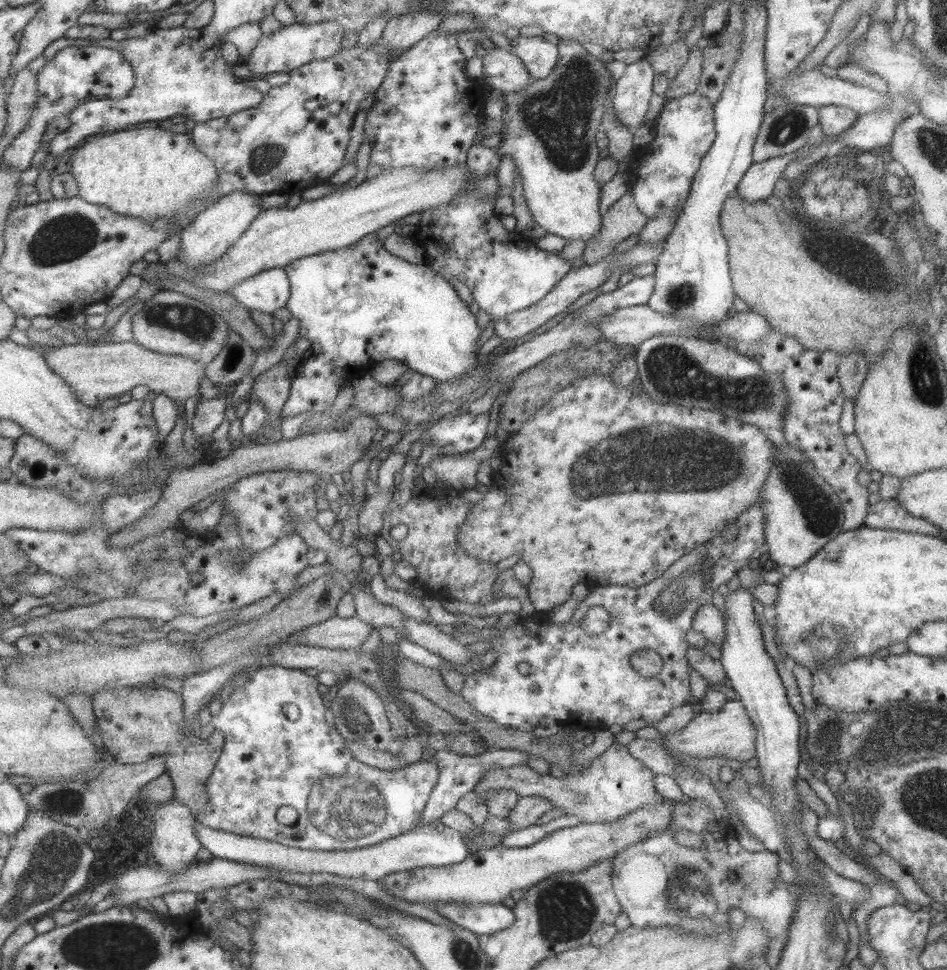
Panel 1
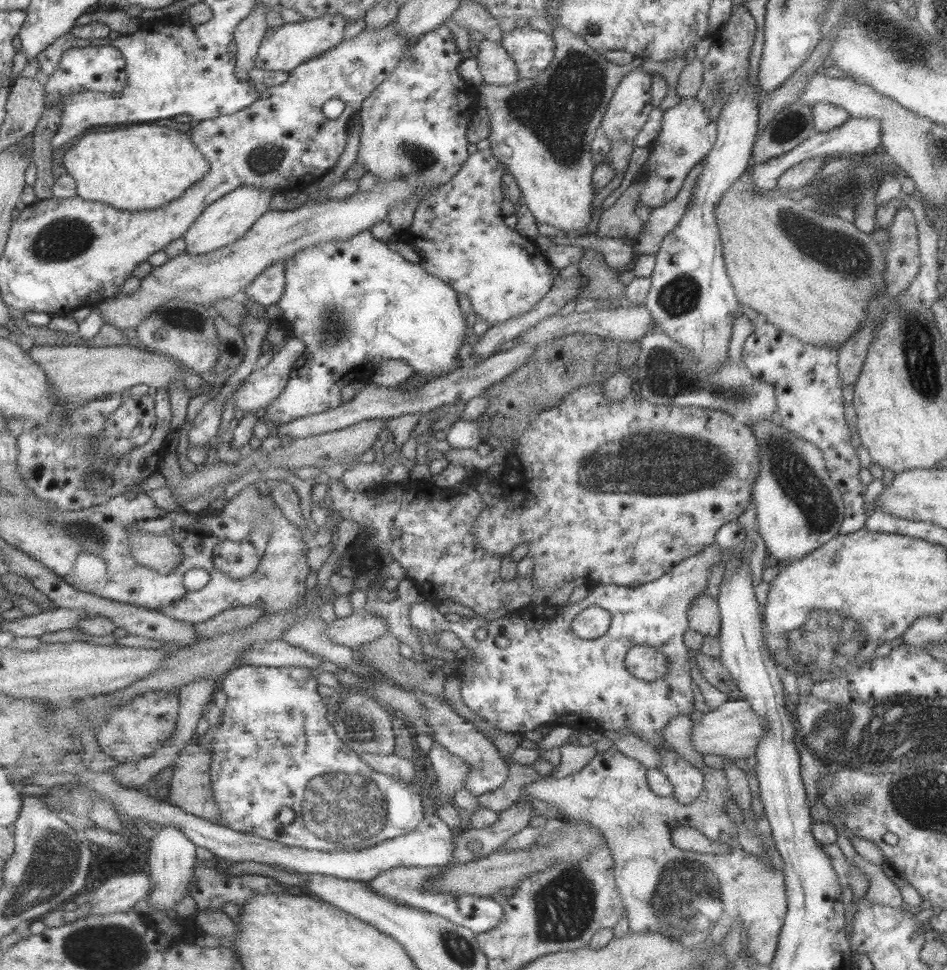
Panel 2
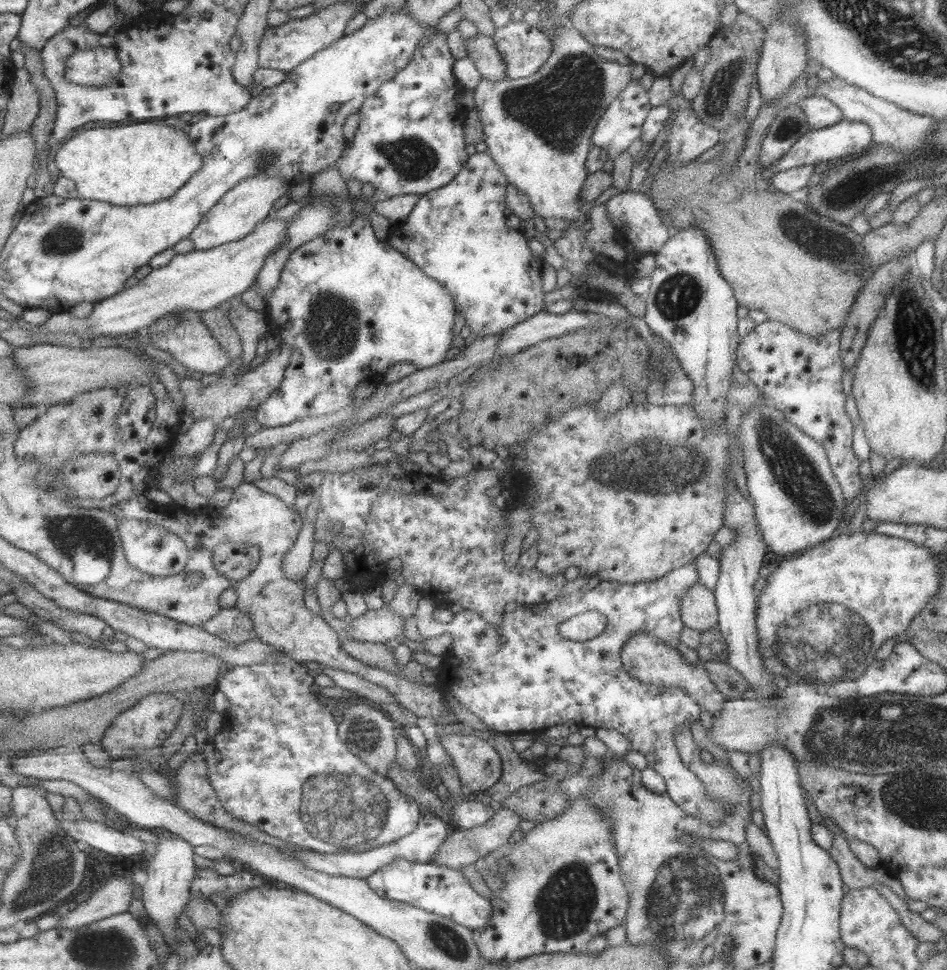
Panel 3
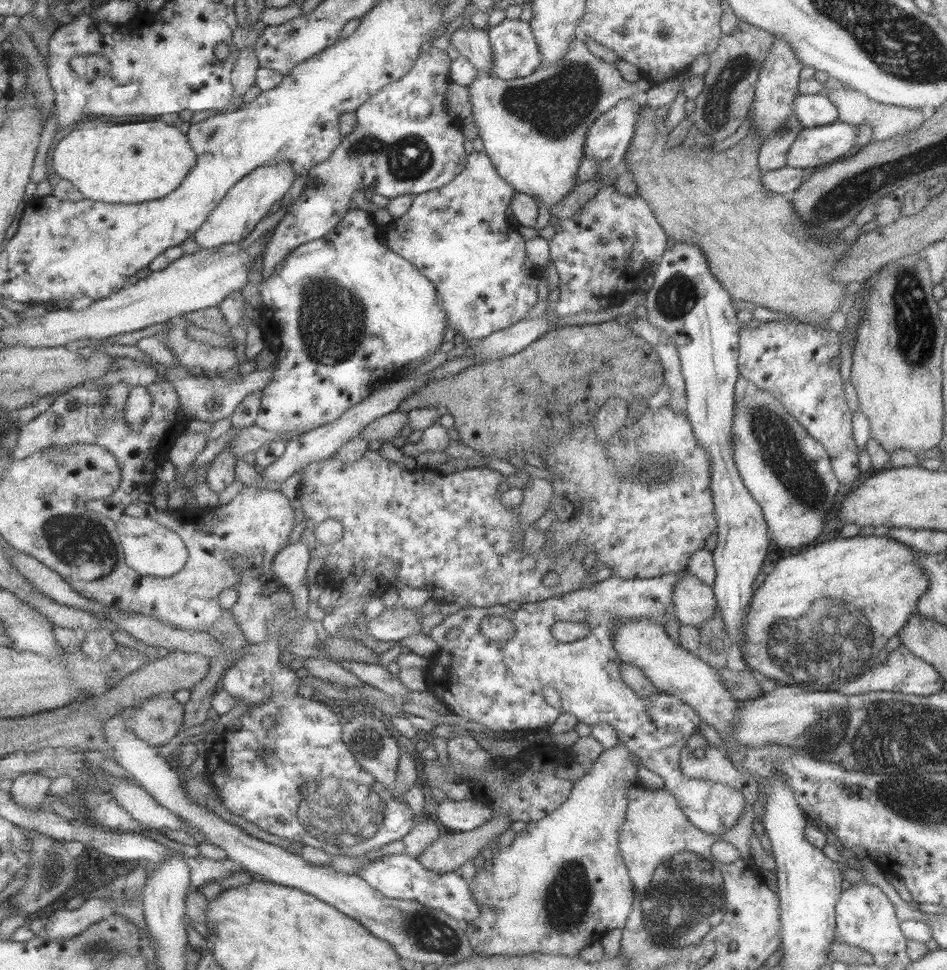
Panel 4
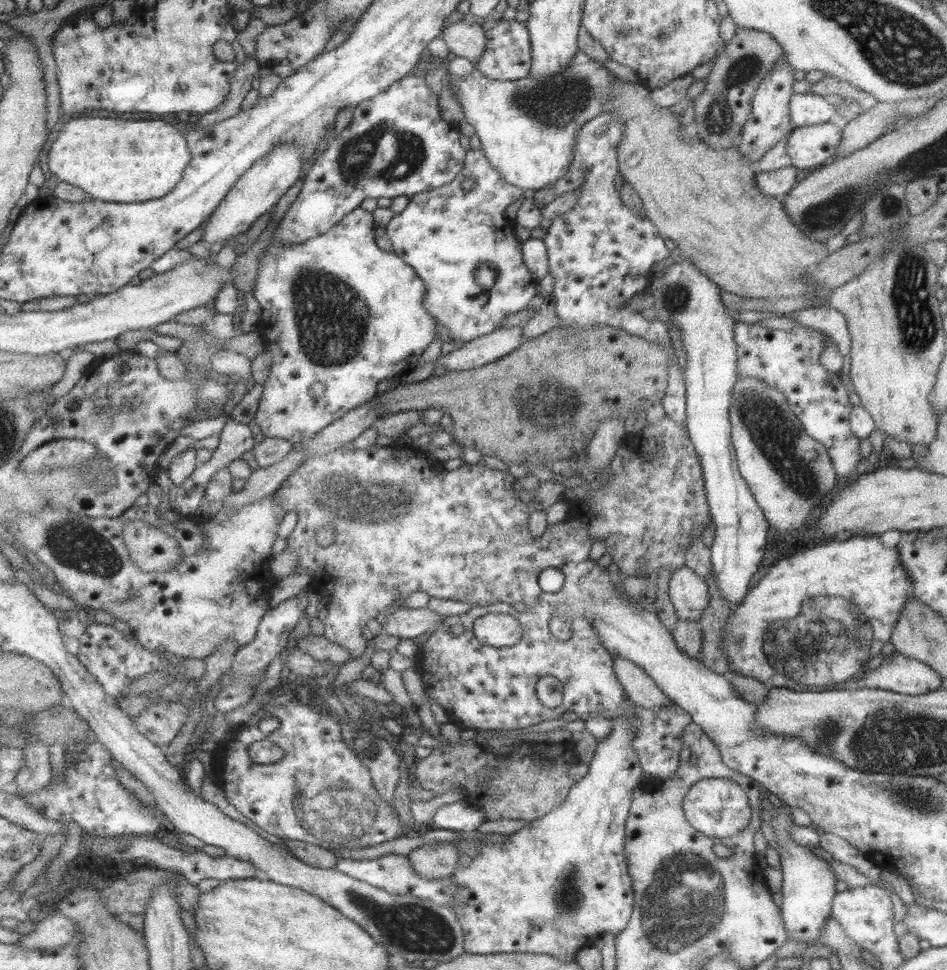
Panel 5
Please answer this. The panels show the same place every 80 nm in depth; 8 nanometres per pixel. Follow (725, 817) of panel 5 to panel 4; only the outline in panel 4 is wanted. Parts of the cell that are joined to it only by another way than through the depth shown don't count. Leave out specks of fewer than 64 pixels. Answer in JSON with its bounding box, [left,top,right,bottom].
[421,568,744,834]

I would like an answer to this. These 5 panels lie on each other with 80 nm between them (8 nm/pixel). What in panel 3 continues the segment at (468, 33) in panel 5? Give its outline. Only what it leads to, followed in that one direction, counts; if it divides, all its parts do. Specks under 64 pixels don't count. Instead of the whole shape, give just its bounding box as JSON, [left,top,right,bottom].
[463,32,506,81]

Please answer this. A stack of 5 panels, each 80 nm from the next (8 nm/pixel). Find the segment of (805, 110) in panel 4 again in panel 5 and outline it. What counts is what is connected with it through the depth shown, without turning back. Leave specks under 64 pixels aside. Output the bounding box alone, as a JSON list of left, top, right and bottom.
[789,93,836,127]

